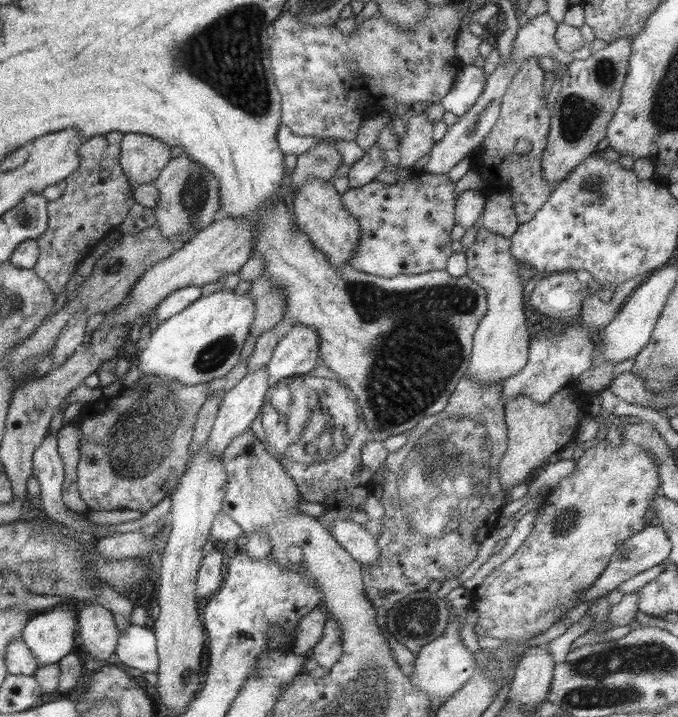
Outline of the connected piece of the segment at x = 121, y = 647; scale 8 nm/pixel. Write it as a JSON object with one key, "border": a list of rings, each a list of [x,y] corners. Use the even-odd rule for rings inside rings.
{"border":[[[134,624],[119,632],[114,659],[141,672],[157,672],[156,638],[152,629]]]}

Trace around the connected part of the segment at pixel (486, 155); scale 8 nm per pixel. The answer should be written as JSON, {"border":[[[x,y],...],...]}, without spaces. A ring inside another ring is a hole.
{"border":[[[536,56],[527,58],[514,73],[509,87],[501,98],[498,118],[487,135],[481,139],[472,163],[472,170],[479,175],[483,183],[482,194],[495,192],[507,194],[511,198],[513,214],[519,225],[533,218],[535,212],[551,194],[551,190],[560,184],[560,182],[550,184],[542,176],[541,156],[547,142],[552,112],[547,110],[543,94],[544,72],[539,68],[537,60]],[[519,139],[529,140],[531,150],[525,154],[515,152],[515,143]]]}

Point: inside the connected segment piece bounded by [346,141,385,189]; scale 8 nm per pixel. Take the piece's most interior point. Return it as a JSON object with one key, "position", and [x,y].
{"position":[363,171]}

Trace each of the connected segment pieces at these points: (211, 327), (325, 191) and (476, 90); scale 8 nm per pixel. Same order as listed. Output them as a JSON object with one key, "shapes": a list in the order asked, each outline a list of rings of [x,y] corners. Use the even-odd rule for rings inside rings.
{"shapes":[[[[225,288],[200,296],[189,305],[171,318],[155,323],[151,334],[143,340],[136,358],[140,376],[163,376],[183,386],[193,386],[221,378],[237,364],[253,321],[249,292],[237,296],[234,289]]],[[[308,178],[308,182],[299,185],[292,200],[296,225],[305,236],[309,237],[313,247],[321,251],[329,259],[329,263],[337,269],[349,263],[351,253],[355,251],[359,243],[359,224],[349,212],[343,210],[341,196],[333,188],[332,181],[325,182],[319,178]]],[[[460,66],[449,93],[438,103],[444,112],[460,118],[477,101],[484,89],[486,76],[477,66]]]]}

